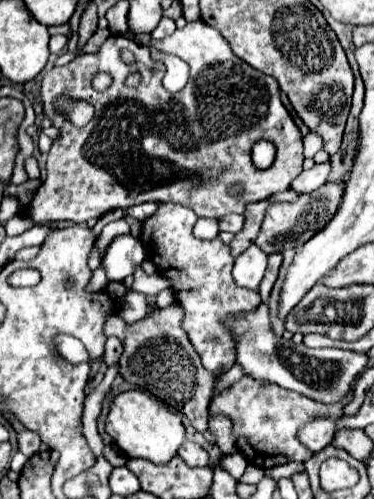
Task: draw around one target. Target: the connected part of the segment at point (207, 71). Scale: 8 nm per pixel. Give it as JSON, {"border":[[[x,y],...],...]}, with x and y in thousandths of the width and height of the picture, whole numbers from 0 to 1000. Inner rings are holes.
{"border":[[[543,42],[500,46],[489,58],[468,58],[463,70],[441,78],[404,78],[404,90],[372,90],[340,70],[297,70],[270,90],[270,98],[249,110],[206,110],[190,126],[174,134],[142,134],[115,150],[115,222],[120,234],[136,242],[142,255],[158,259],[152,279],[136,291],[131,315],[126,315],[126,359],[110,371],[110,383],[99,383],[99,395],[88,399],[88,419],[78,419],[78,435],[99,451],[131,451],[147,443],[195,443],[195,447],[227,447],[233,439],[254,435],[265,439],[286,423],[302,419],[340,419],[350,411],[372,411],[388,403],[414,407],[479,407],[521,423],[527,435],[559,435],[559,439],[591,439],[607,427],[650,427],[660,407],[682,407],[698,399],[725,395],[730,387],[767,383],[773,367],[805,347],[810,327],[810,275],[799,259],[789,255],[778,230],[757,214],[746,198],[746,170],[730,154],[676,138],[655,122],[644,122],[634,110],[623,110],[607,82],[591,74],[580,58]],[[414,94],[441,106],[463,106],[484,114],[511,134],[505,166],[473,186],[452,186],[430,170],[430,154],[441,142],[436,130],[409,126],[398,114],[398,98]],[[345,98],[361,110],[361,126],[334,126],[324,118],[324,102]],[[350,142],[382,146],[382,158],[372,174],[345,178],[329,170],[334,154]],[[254,146],[291,146],[302,154],[302,166],[286,182],[254,182],[243,162]],[[152,190],[184,190],[195,198],[238,202],[254,214],[254,234],[217,259],[195,255],[184,242],[174,242],[163,228],[142,212],[142,200]],[[714,279],[741,295],[735,327],[693,343],[671,323],[671,299],[687,283]],[[398,319],[425,327],[420,367],[393,367],[382,379],[361,379],[361,331],[372,323]],[[537,351],[537,355],[586,355],[580,371],[570,371],[564,383],[543,375],[505,375],[505,359]],[[618,375],[644,375],[639,395],[623,395]]]}

